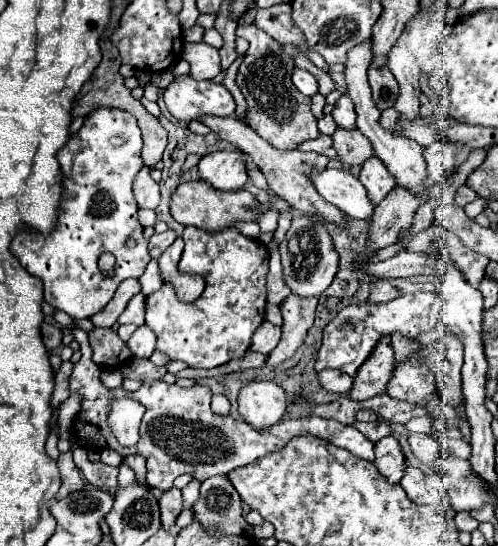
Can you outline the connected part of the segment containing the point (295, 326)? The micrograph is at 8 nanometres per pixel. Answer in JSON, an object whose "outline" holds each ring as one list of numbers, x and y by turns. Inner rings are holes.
{"outline":[[289,295,283,301,281,305,283,337,267,357,267,363,265,363,267,367,277,367,295,355,295,351,303,345,303,339,315,321,315,307,317,307,315,297]]}

